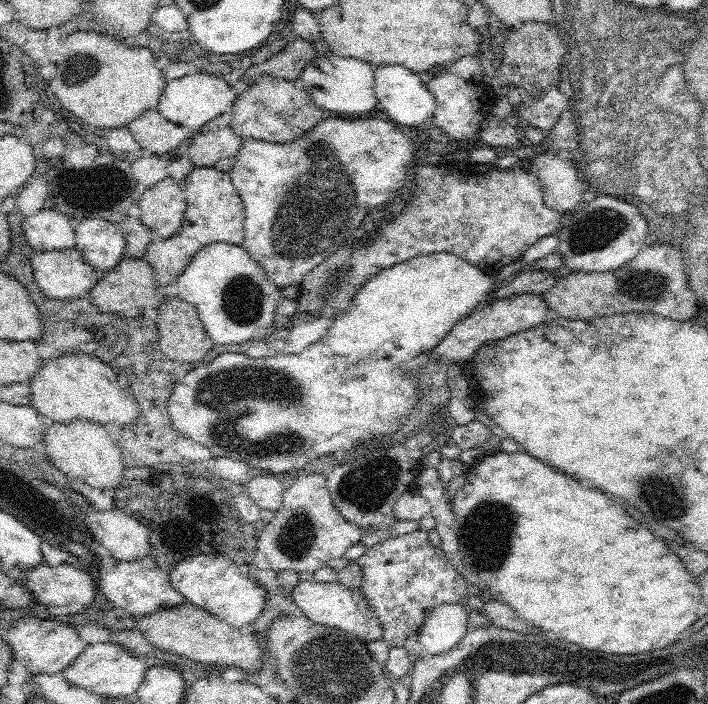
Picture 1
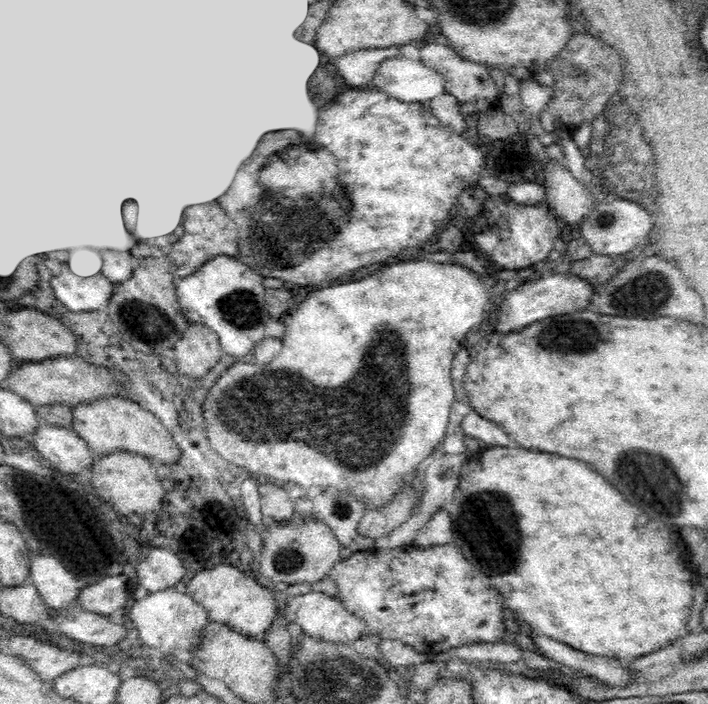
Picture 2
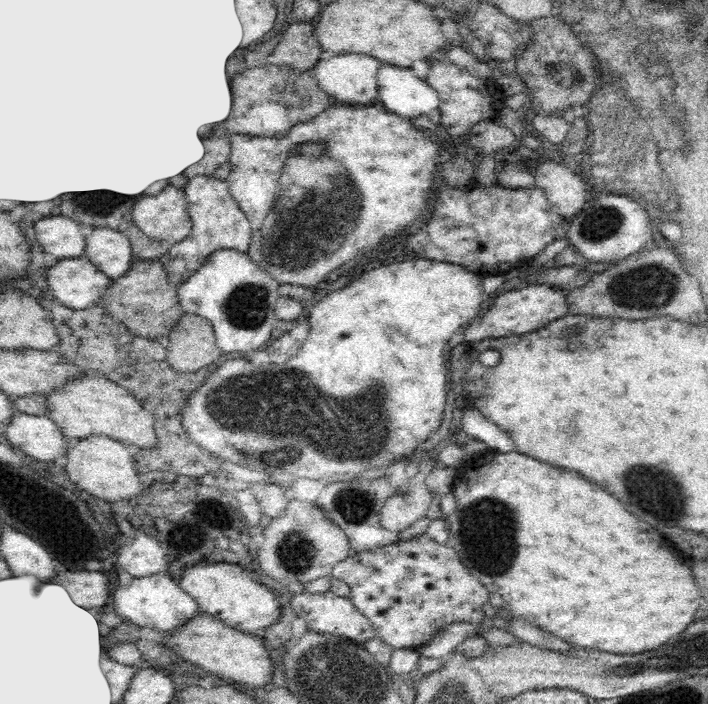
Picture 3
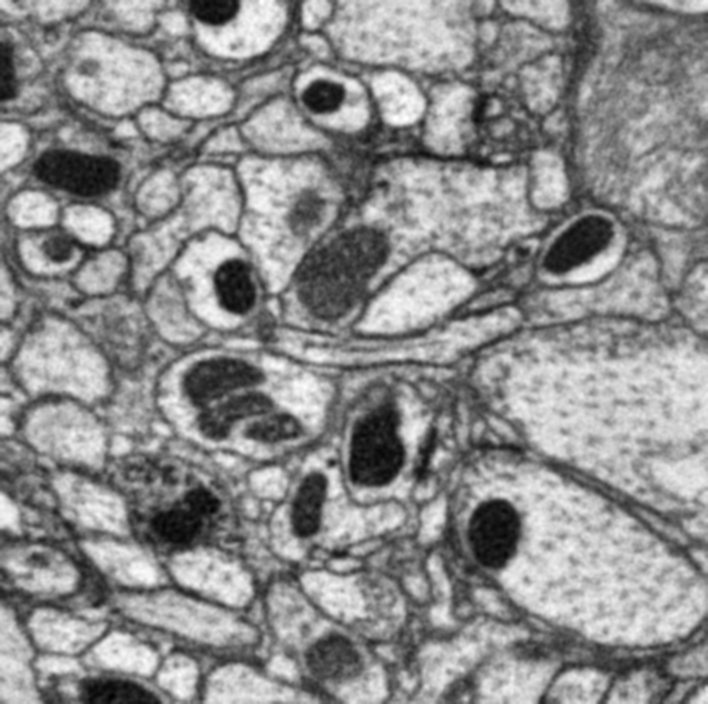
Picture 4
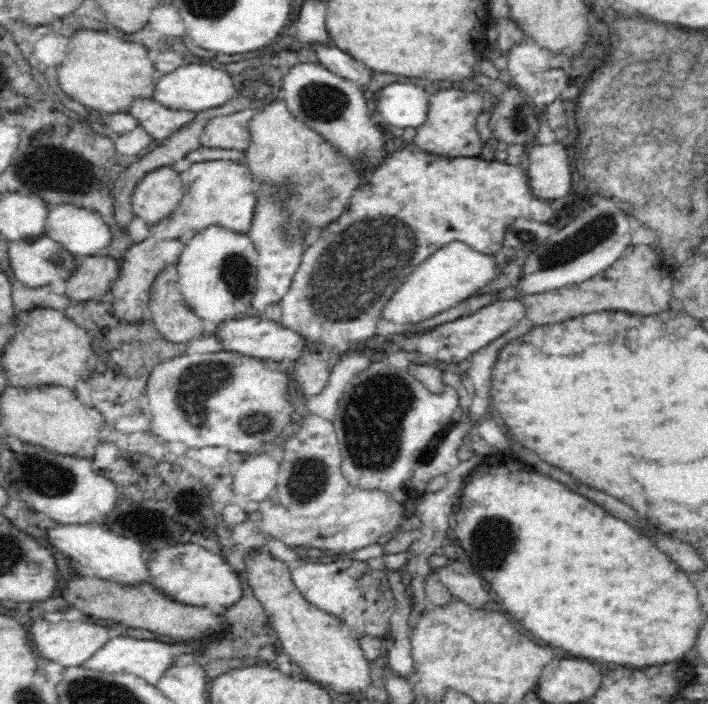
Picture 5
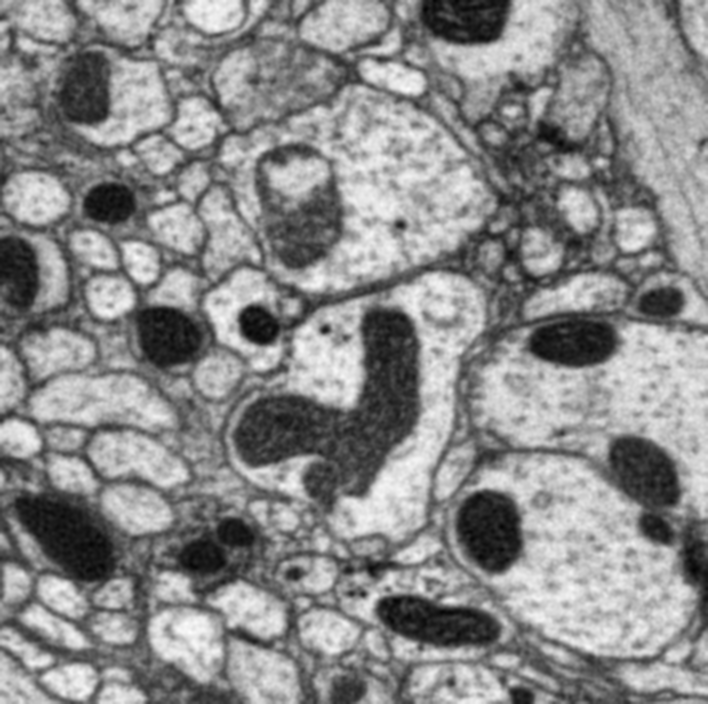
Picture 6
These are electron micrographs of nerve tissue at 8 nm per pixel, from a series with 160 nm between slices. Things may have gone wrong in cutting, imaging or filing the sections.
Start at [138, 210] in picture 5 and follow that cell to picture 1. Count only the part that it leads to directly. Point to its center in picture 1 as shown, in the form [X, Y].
[163, 207]

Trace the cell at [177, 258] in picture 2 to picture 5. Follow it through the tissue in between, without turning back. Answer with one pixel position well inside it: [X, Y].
[221, 193]

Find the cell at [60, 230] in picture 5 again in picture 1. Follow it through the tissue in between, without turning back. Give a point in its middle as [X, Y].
[99, 242]

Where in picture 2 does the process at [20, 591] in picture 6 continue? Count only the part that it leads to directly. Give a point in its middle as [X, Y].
[12, 558]

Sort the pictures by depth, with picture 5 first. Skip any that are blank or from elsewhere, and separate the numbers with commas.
5, 4, 1, 3, 2, 6

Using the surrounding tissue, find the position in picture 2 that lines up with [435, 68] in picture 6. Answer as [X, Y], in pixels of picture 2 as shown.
[446, 64]

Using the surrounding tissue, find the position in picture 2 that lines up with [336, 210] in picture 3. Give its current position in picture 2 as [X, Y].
[331, 208]

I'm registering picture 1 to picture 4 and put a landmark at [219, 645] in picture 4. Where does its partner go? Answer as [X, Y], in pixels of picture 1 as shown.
[214, 653]

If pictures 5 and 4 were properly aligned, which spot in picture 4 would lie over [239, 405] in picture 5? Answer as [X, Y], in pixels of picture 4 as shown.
[244, 404]

